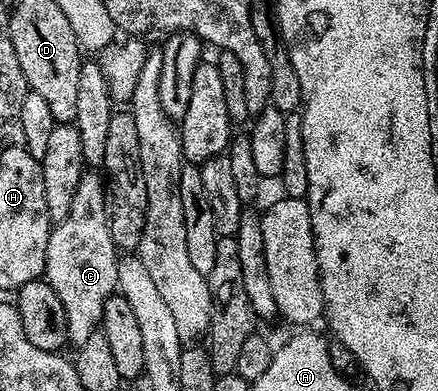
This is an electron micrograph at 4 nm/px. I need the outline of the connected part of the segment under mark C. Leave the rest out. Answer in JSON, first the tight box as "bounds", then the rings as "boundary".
{"bounds":[45,173,121,345],"boundary":[[[85,173],[77,185],[77,193],[73,193],[73,205],[69,205],[69,213],[64,219],[58,220],[51,228],[51,236],[47,242],[45,253],[45,278],[57,297],[61,297],[61,305],[65,307],[65,321],[67,322],[68,344],[78,345],[93,337],[95,331],[100,330],[103,322],[105,301],[116,294],[117,265],[121,258],[113,241],[109,207],[105,202],[105,187],[95,173]]]}

